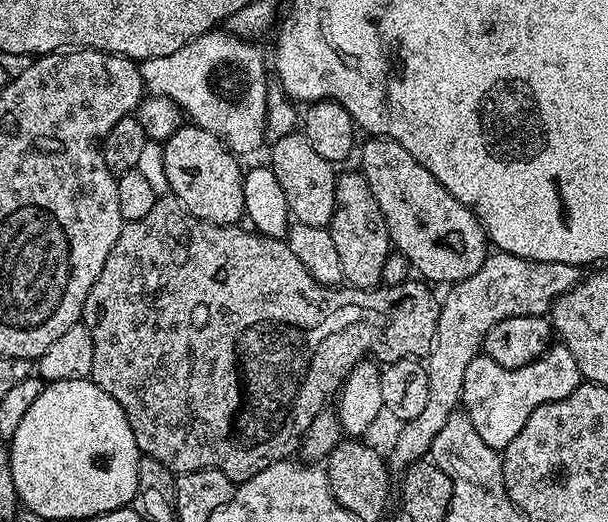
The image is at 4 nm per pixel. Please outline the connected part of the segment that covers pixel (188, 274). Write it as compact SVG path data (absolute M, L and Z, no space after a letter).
M171 193L158 198L155 209L151 209L145 219L122 226L95 285L91 285L91 293L87 293L83 312L83 322L91 333L91 341L95 341L91 378L99 385L99 389L103 389L103 393L119 401L131 425L131 433L135 433L139 450L148 458L167 465L167 469L177 475L214 467L232 479L234 484L246 483L255 477L255 473L263 473L267 465L284 463L296 456L311 421L315 421L317 414L326 410L328 403L325 402L329 398L330 402L340 392L341 384L353 366L366 357L372 356L378 364L388 365L400 359L420 360L428 356L433 348L441 312L438 296L433 296L434 288L428 282L406 281L378 285L367 291L348 285L320 283L311 277L311 273L307 273L307 269L303 269L303 261L291 253L285 239L272 239L258 235L252 229L244 231L243 228L241 225L220 227L214 223L205 223L186 211L185 206Z

